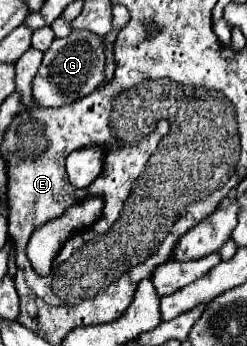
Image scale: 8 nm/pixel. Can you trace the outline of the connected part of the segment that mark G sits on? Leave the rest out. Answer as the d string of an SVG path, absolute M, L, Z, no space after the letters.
M73 30L65 38L57 38L51 48L43 54L41 68L33 80L33 100L39 106L65 106L71 104L95 88L99 88L105 80L105 36L99 36L91 30Z

